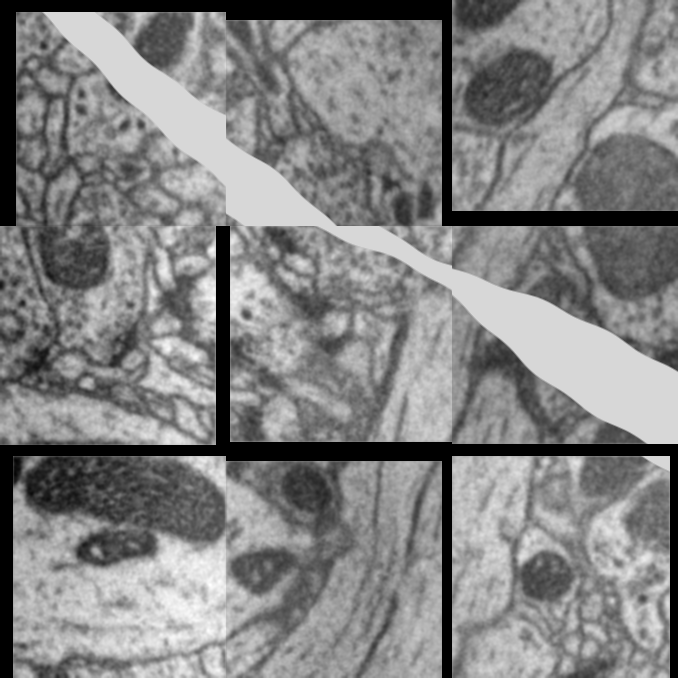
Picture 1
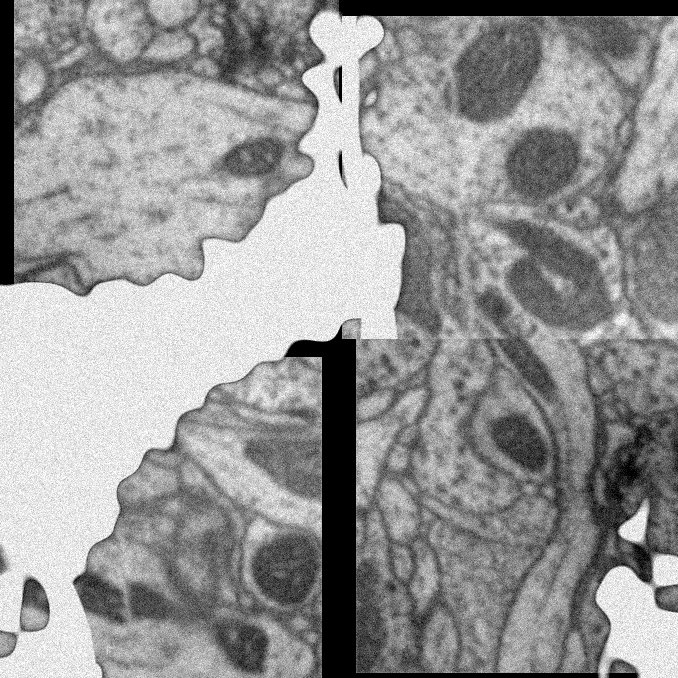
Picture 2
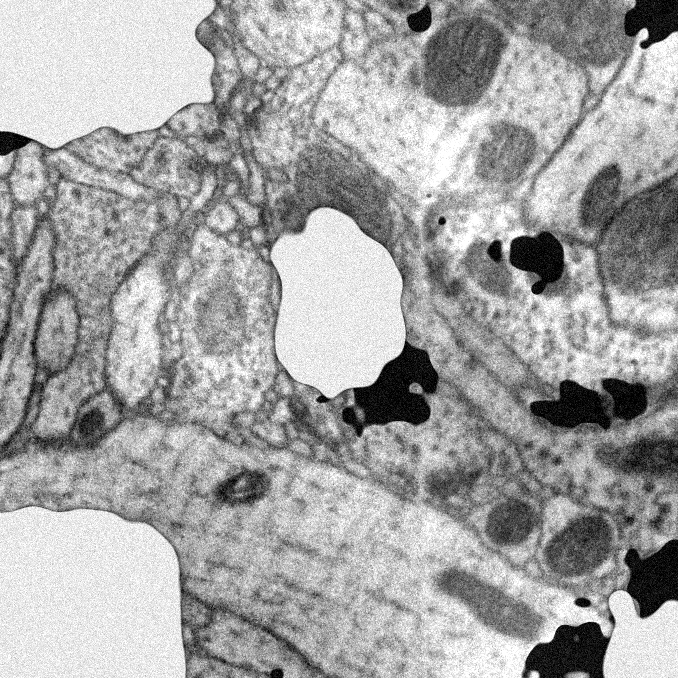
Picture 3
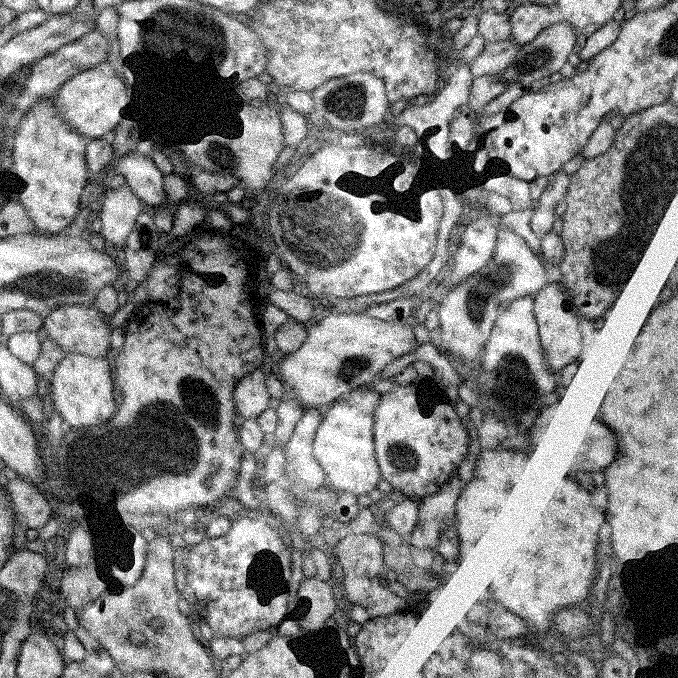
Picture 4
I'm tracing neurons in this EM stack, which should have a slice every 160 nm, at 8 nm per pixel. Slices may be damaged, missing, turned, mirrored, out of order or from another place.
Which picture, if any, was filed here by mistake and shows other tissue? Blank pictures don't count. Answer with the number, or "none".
4

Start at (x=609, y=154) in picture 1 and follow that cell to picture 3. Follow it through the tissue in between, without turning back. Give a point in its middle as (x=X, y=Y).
(x=661, y=255)

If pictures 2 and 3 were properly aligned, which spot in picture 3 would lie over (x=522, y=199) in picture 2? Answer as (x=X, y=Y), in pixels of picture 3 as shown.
(x=481, y=179)

